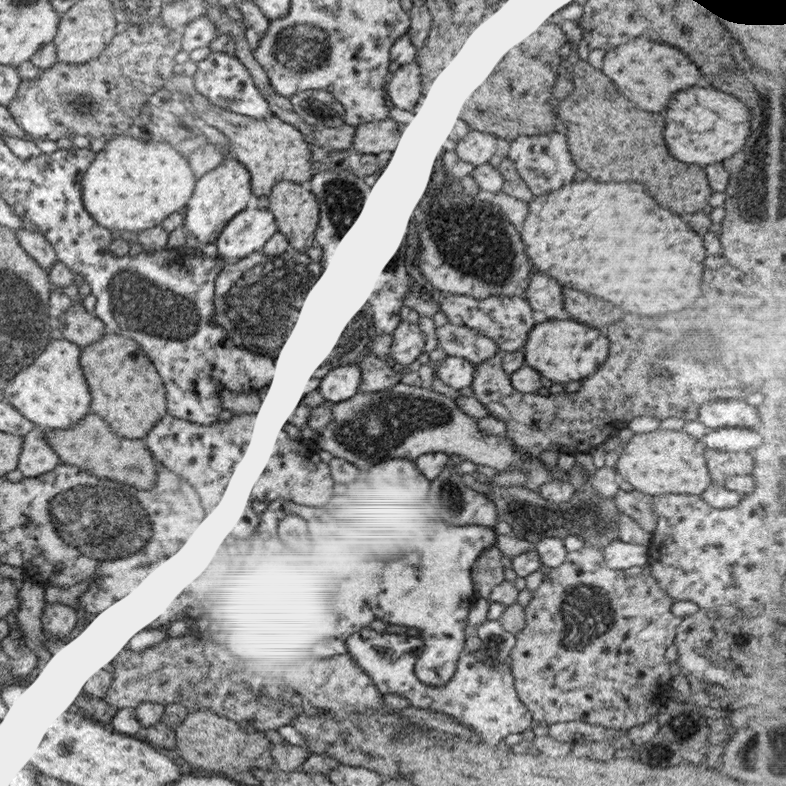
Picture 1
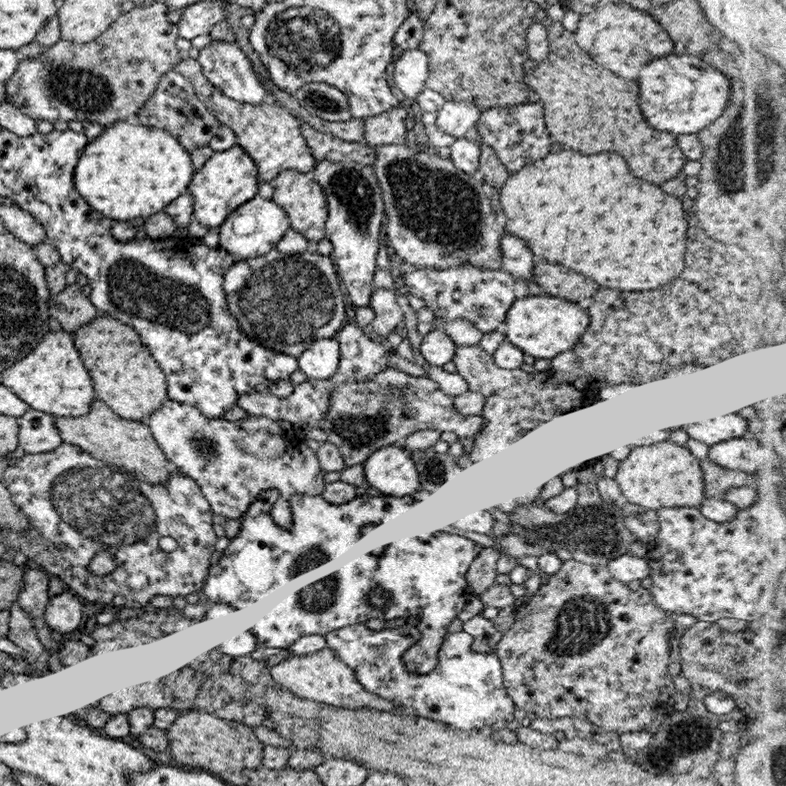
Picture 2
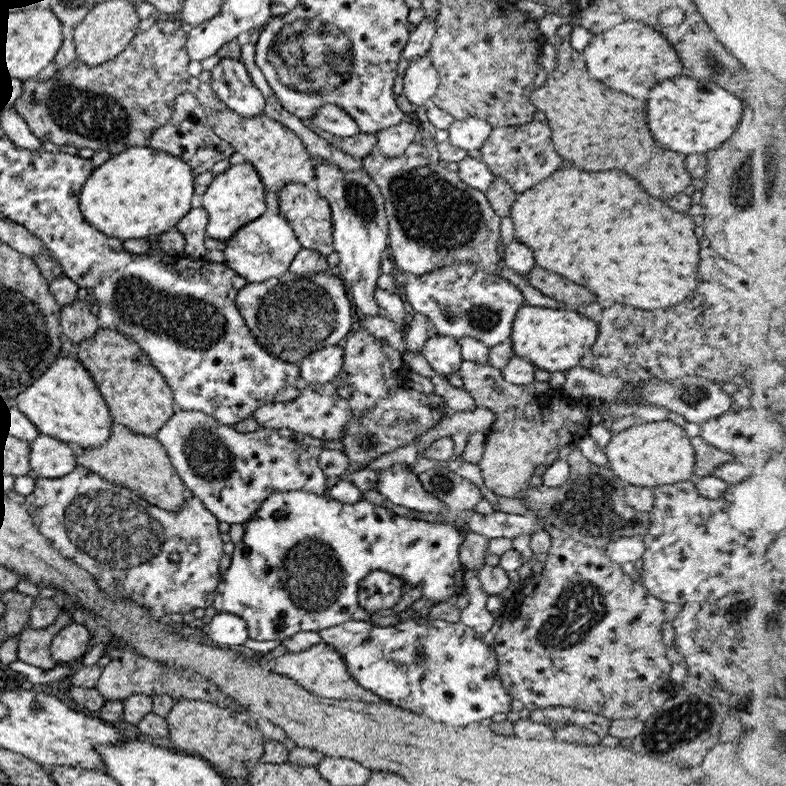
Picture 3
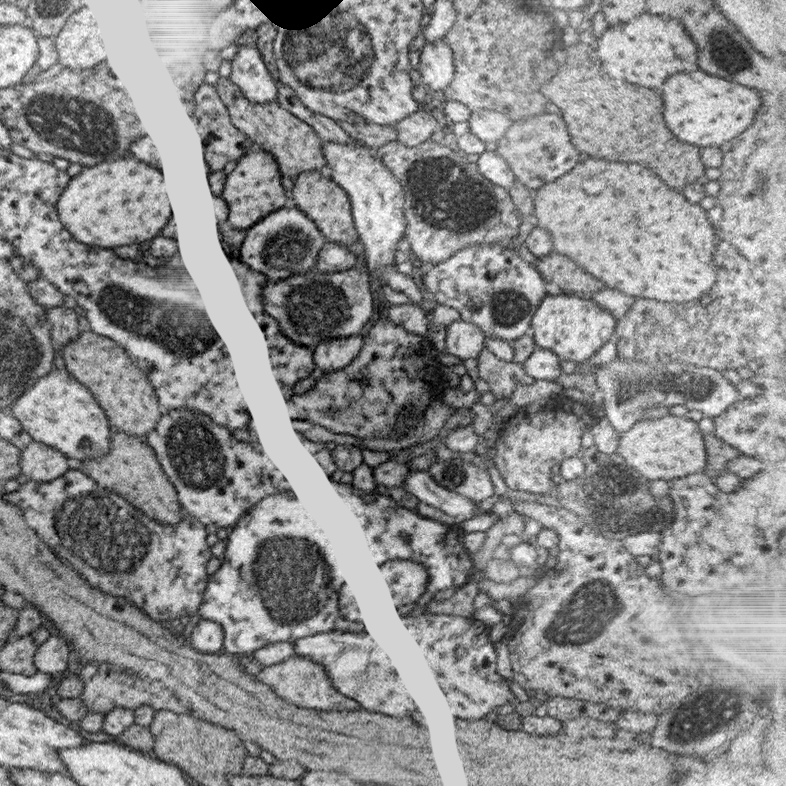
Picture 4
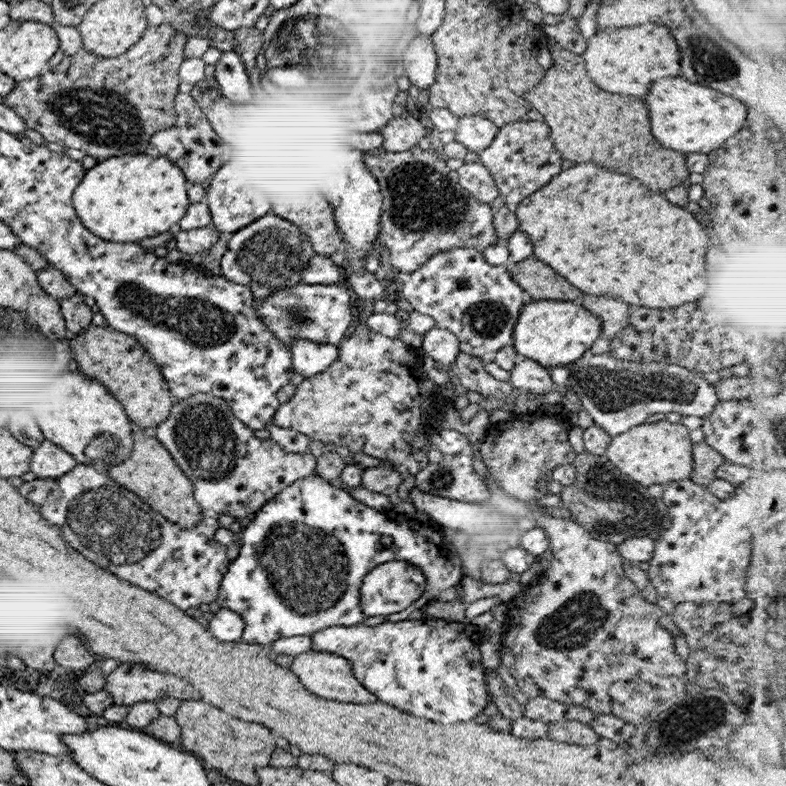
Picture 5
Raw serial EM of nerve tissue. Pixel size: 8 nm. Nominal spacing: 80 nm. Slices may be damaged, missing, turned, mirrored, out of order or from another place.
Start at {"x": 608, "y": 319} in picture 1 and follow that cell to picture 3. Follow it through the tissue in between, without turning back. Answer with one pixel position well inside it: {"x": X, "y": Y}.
{"x": 554, "y": 287}

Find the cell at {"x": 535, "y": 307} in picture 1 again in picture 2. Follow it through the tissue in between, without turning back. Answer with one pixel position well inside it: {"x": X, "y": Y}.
{"x": 515, "y": 258}

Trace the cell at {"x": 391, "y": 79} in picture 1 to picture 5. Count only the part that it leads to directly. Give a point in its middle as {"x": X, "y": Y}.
{"x": 419, "y": 60}

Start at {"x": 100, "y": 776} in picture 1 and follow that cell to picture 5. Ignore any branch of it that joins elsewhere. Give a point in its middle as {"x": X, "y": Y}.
{"x": 11, "y": 720}

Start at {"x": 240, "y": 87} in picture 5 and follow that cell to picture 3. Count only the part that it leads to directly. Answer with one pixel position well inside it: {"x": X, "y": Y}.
{"x": 230, "y": 82}

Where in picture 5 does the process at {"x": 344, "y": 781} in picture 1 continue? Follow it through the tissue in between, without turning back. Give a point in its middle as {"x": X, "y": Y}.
{"x": 353, "y": 780}

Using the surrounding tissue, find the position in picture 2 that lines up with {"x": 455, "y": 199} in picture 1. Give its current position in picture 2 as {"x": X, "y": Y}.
{"x": 430, "y": 172}

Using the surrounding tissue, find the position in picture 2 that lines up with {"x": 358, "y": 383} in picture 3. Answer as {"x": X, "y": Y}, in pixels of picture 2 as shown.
{"x": 354, "y": 373}

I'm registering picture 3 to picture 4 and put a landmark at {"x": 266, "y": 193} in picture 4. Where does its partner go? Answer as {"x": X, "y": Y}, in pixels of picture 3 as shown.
{"x": 248, "y": 201}

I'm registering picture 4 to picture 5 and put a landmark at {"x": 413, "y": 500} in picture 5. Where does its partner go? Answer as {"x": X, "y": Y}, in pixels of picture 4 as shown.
{"x": 425, "y": 494}

